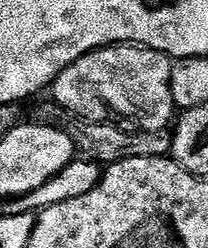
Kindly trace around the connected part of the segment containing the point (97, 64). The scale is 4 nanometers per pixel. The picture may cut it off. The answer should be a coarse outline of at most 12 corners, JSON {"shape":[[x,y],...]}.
{"shape":[[113,44],[53,80],[69,112],[175,113],[174,61]]}

